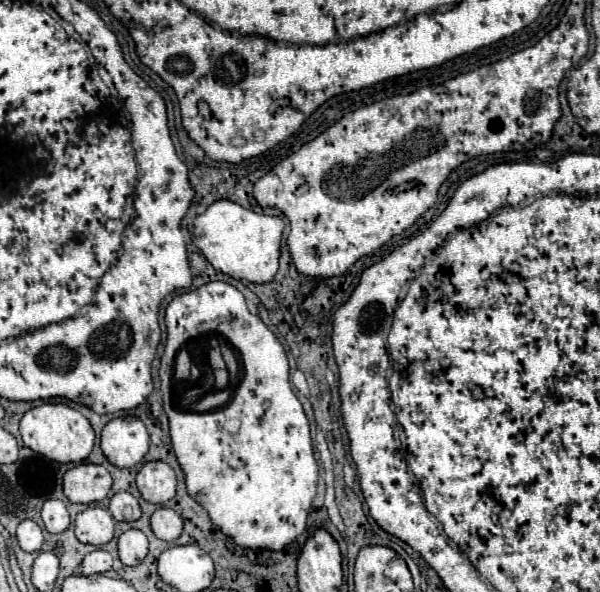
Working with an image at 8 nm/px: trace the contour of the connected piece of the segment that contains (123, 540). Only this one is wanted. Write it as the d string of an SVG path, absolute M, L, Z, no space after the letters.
M128 529L118 537L118 557L124 565L136 565L148 555L148 539L138 529Z

